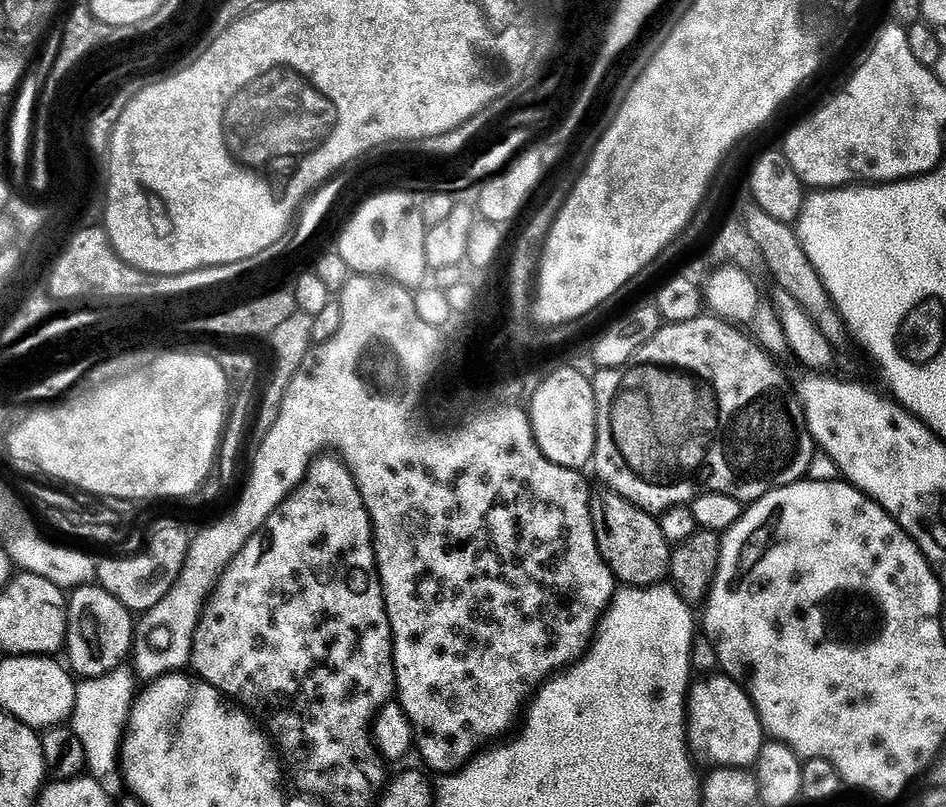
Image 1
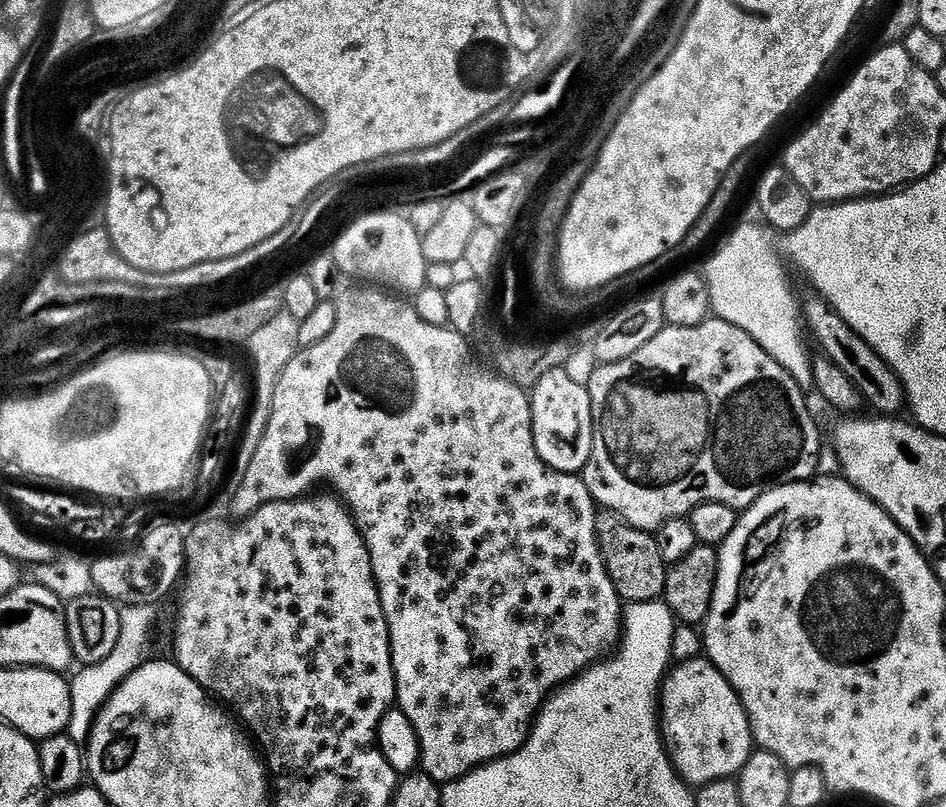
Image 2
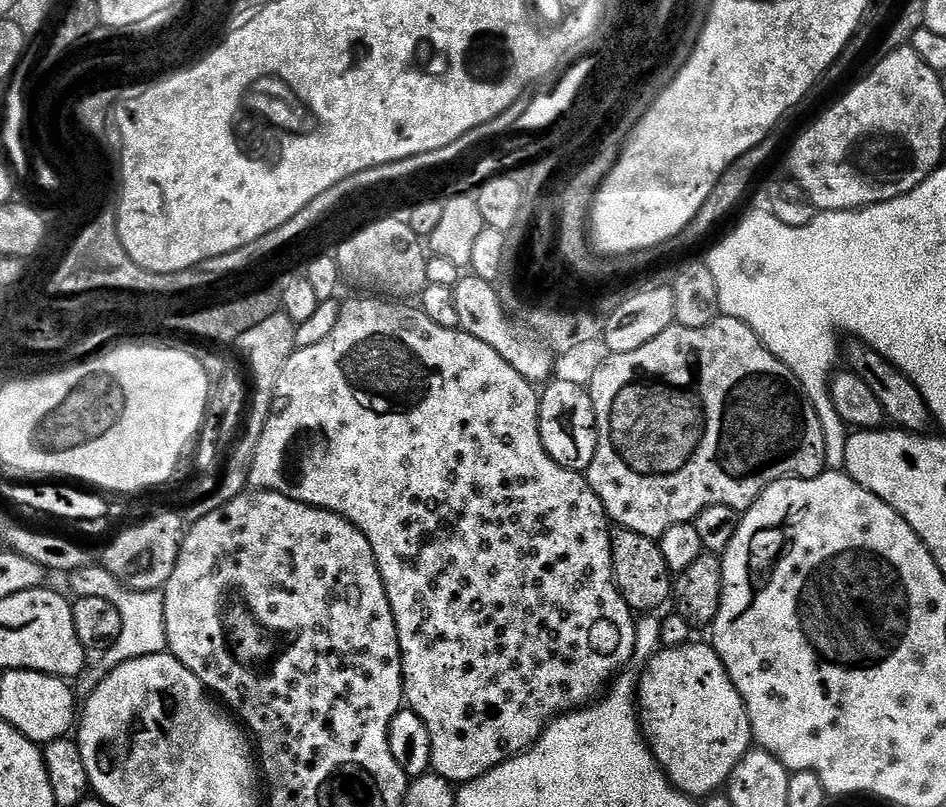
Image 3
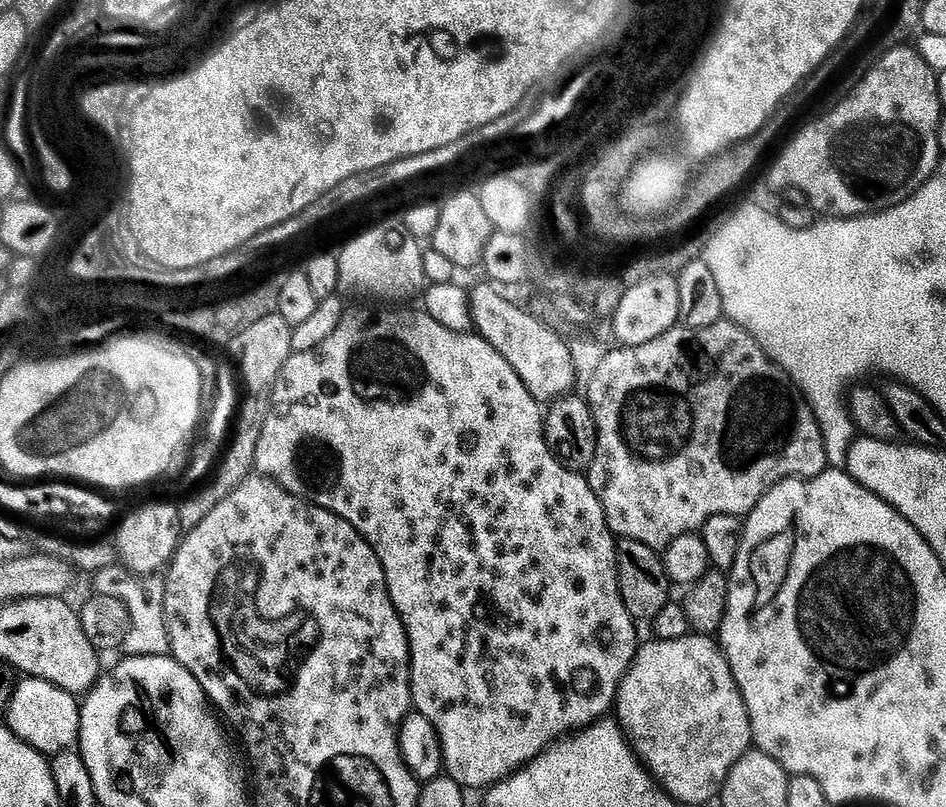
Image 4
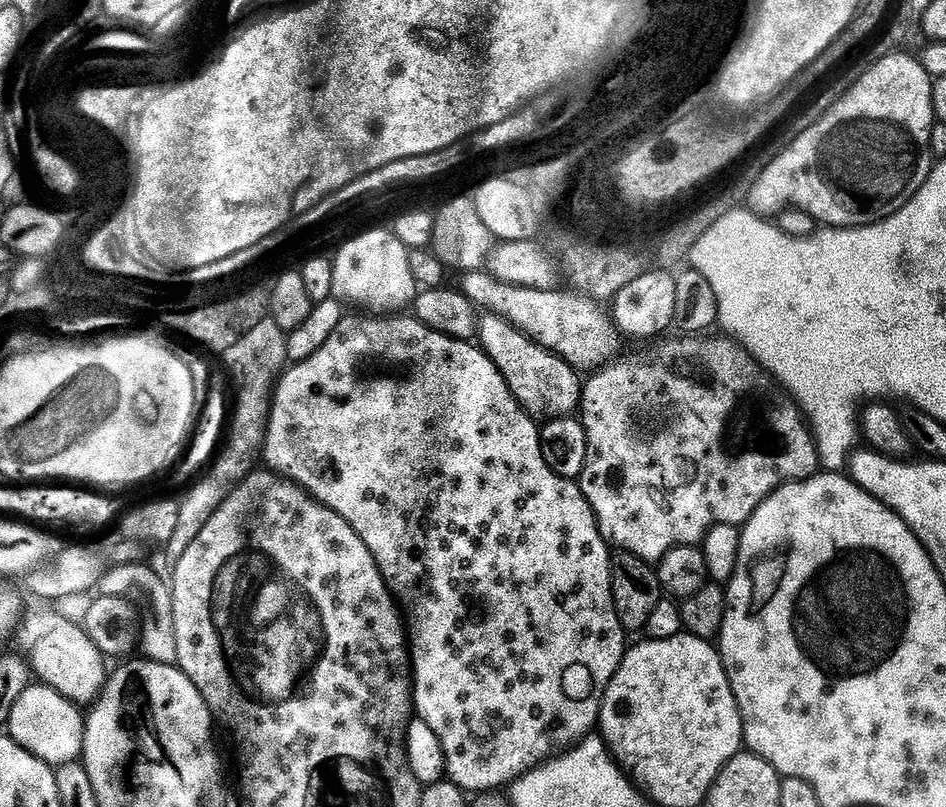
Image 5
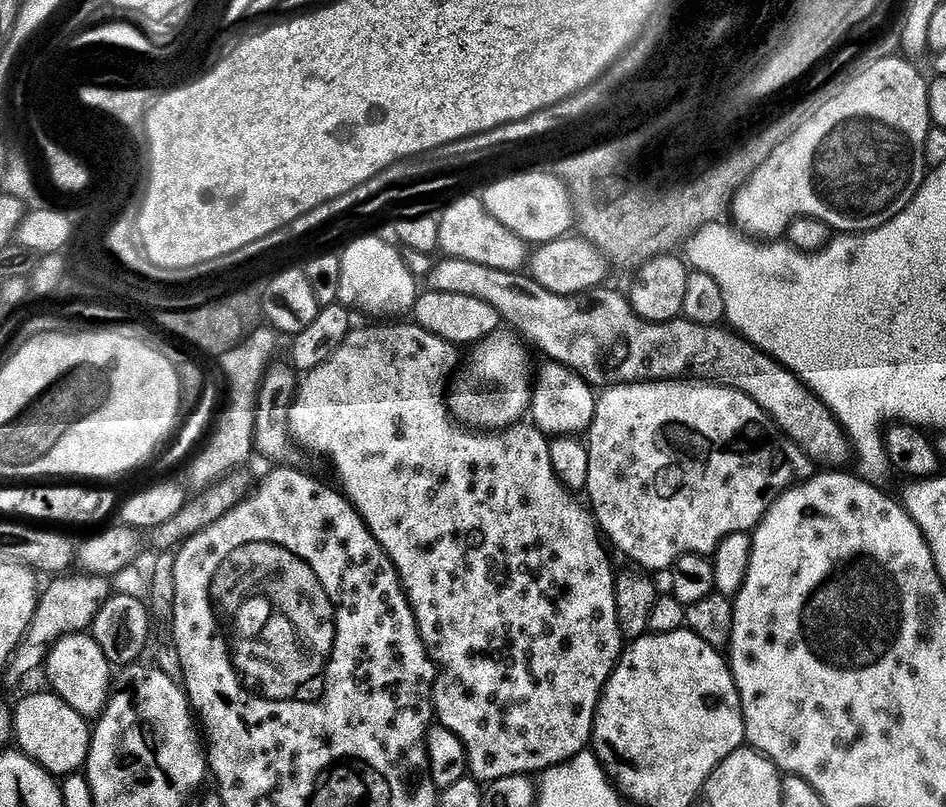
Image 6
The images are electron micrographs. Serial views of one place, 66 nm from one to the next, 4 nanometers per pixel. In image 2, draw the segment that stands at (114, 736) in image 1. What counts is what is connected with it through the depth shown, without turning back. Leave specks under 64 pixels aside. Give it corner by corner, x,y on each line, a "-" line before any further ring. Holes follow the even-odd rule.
128,604
120,608
120,638
118,646
101,660
88,662
84,669
71,681
72,689
72,720
68,723
66,732
69,736
84,738
91,733
96,722
96,716
105,702
114,694
117,681
125,680
135,668
145,663
144,651
152,640
152,627
156,624
155,607
143,604

